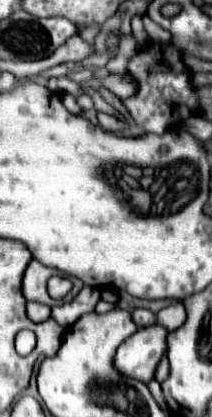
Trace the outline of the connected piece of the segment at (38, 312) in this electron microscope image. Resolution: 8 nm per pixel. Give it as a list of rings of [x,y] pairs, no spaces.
[[[27,302],[27,316],[33,322],[43,322],[43,320],[47,320],[51,316],[51,308],[43,306],[39,302]]]

